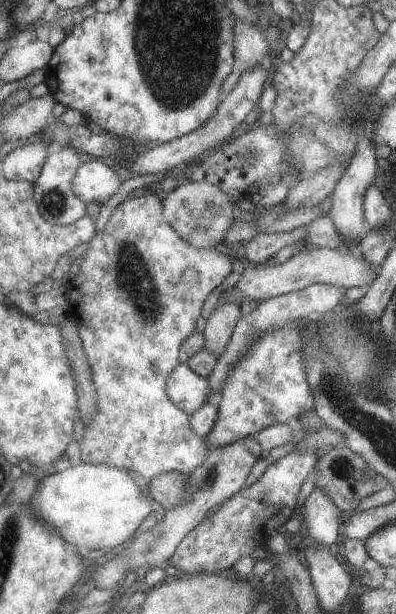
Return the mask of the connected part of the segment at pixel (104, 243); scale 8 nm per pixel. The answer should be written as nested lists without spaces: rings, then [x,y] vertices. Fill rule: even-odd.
[[[145,191],[145,195],[139,197],[127,197],[125,201],[121,201],[113,213],[109,215],[109,219],[105,221],[105,225],[95,231],[95,235],[87,241],[87,249],[81,255],[81,259],[77,261],[79,265],[79,273],[75,277],[75,283],[67,289],[67,317],[73,319],[75,327],[79,329],[79,337],[81,337],[81,349],[83,355],[87,359],[87,365],[91,369],[91,381],[93,381],[93,389],[95,389],[95,413],[89,419],[83,419],[83,431],[81,437],[77,437],[77,445],[79,445],[79,463],[93,463],[93,465],[107,465],[107,467],[119,467],[119,469],[127,469],[131,473],[135,473],[137,477],[143,477],[145,481],[151,481],[153,477],[159,477],[161,473],[183,473],[183,475],[191,475],[205,459],[209,453],[209,443],[205,441],[205,437],[199,437],[191,431],[191,415],[187,415],[185,411],[181,411],[167,395],[167,379],[171,377],[171,371],[181,363],[179,361],[179,347],[183,343],[183,339],[187,339],[193,331],[195,331],[195,321],[201,315],[201,305],[207,299],[207,295],[221,285],[221,281],[231,273],[231,257],[221,257],[215,251],[199,251],[193,249],[191,245],[187,245],[185,241],[181,241],[181,237],[171,229],[171,225],[163,219],[161,213],[161,201],[157,191]]]

